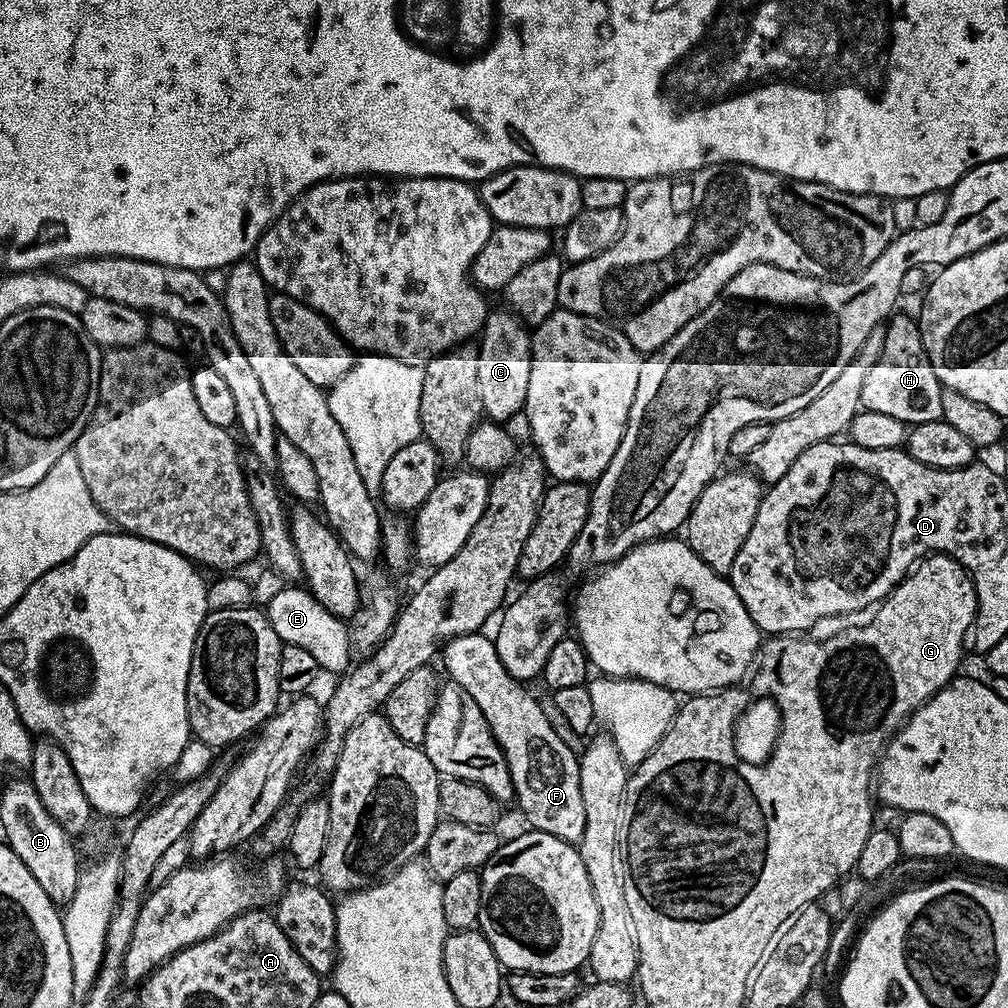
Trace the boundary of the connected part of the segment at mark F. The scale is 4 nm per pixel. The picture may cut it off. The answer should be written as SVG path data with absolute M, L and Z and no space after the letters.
M472 633L470 635L455 636L443 645L440 659L444 662L444 668L457 687L463 688L478 704L486 718L487 725L495 736L504 757L507 760L508 769L511 772L511 782L515 803L518 802L525 818L535 831L554 834L555 837L574 844L577 843L582 831L585 830L586 812L583 809L581 774L579 757L570 752L563 741L557 737L549 721L540 709L540 701L532 696L521 681L514 679L502 666L498 658L495 641L485 633Z

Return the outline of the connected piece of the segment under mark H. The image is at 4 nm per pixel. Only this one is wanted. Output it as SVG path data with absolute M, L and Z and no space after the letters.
M893 315L884 328L882 354L862 386L860 406L863 411L890 414L902 423L915 426L922 422L934 422L942 417L942 394L945 389L934 374L934 366L924 349L920 337L920 325L908 316Z

